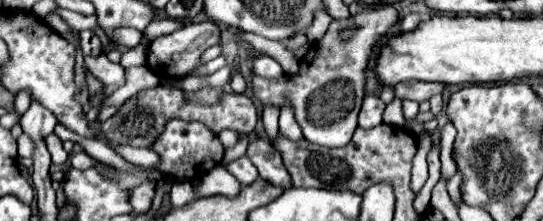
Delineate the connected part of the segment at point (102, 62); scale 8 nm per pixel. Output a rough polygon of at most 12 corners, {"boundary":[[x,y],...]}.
{"boundary":[[106,55],[84,57],[86,69],[104,83],[106,97],[124,85],[124,69]]}

